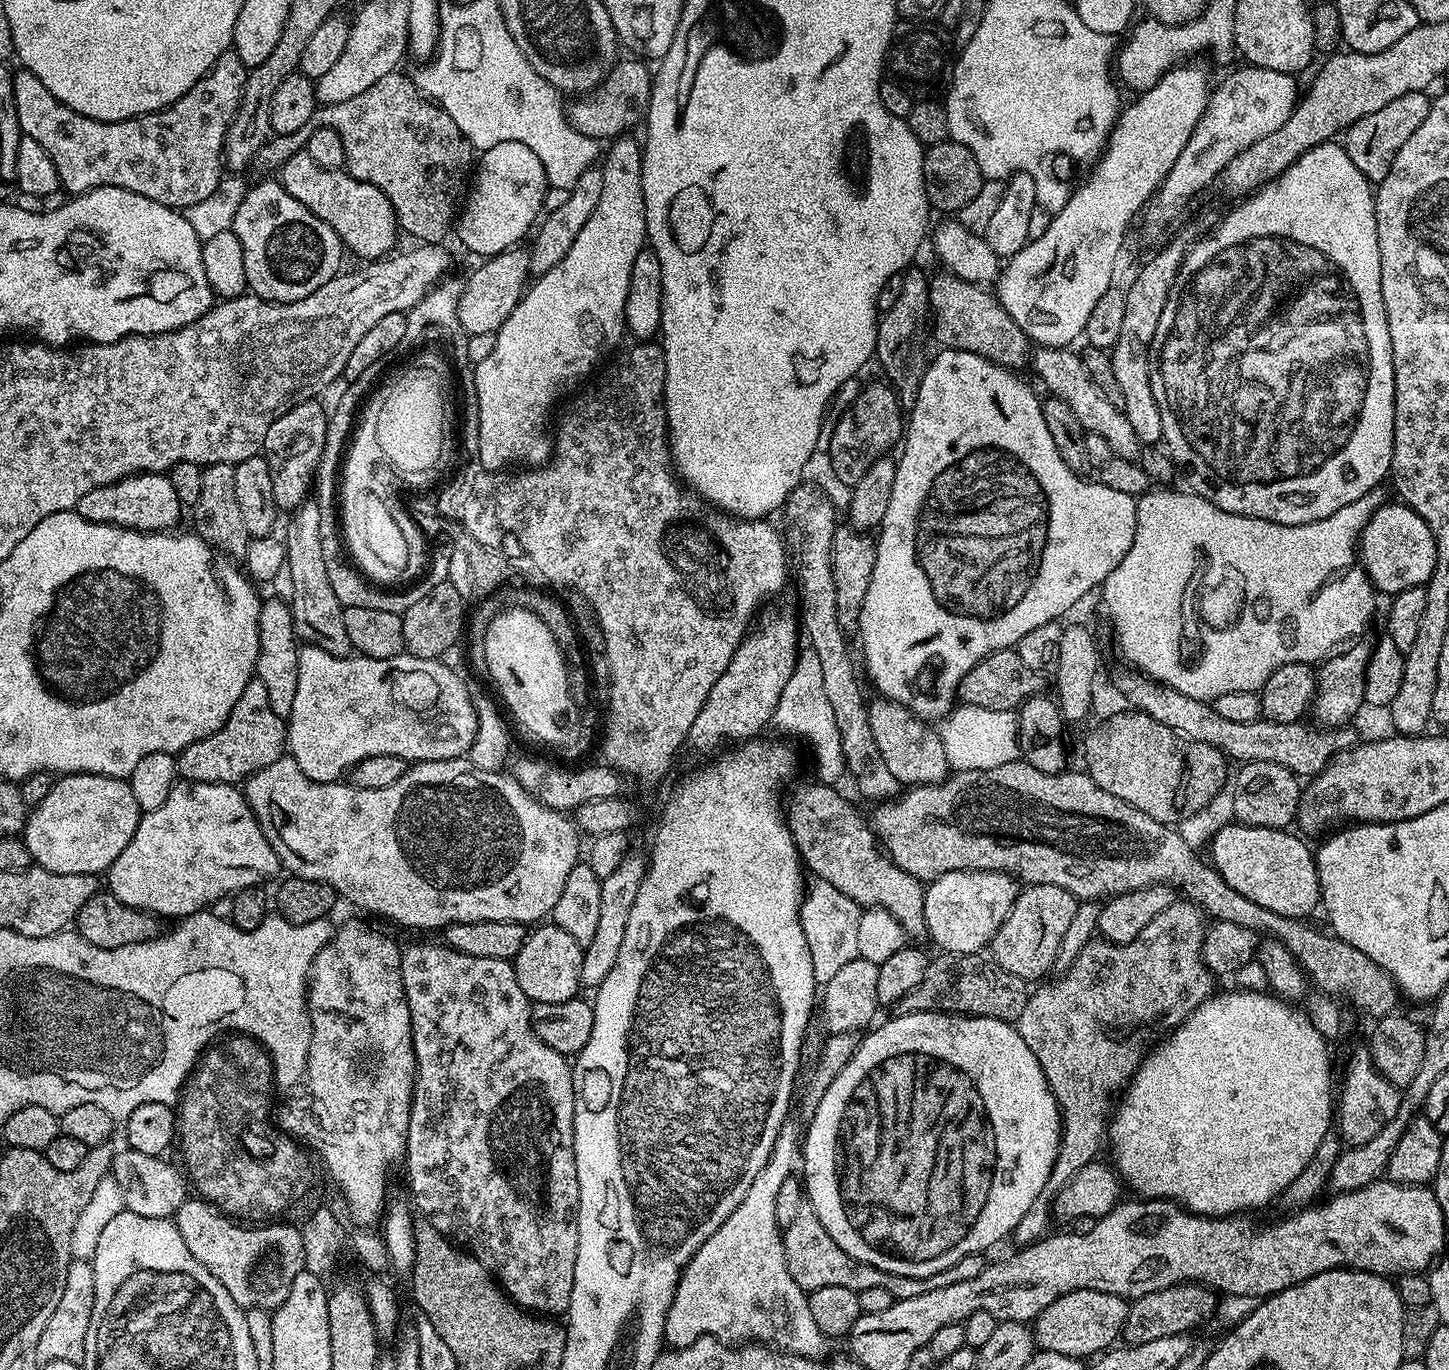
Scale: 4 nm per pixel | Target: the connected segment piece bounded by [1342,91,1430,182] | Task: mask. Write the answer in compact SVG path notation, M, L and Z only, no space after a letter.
M1427 91L1402 94L1402 98L1394 98L1394 102L1382 106L1382 110L1374 110L1374 114L1366 114L1362 118L1358 118L1358 122L1351 124L1343 133L1342 143L1350 162L1354 162L1354 166L1358 166L1358 170L1362 170L1362 174L1370 182L1382 181L1386 178L1386 174L1390 174L1390 166L1394 162L1398 150L1402 150L1402 146L1406 146L1406 138L1410 138L1410 134L1414 134L1414 130L1418 130L1418 126L1422 126L1422 122L1426 122L1430 103L1428 95Z

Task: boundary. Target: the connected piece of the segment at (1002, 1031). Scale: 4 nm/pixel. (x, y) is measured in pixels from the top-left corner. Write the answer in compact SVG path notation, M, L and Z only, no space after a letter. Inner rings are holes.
M915 1012L905 1016L893 1015L891 1019L885 1024L877 1023L867 1033L869 1036L865 1035L861 1039L860 1044L854 1050L854 1056L850 1058L850 1062L846 1062L846 1066L842 1066L842 1072L834 1078L834 1082L830 1082L826 1094L822 1094L822 1102L818 1102L814 1114L807 1121L808 1132L806 1128L802 1136L802 1172L804 1168L802 1187L806 1193L807 1203L814 1210L814 1214L818 1214L818 1222L822 1222L822 1226L826 1226L826 1234L830 1234L830 1238L834 1238L834 1242L838 1242L838 1246L842 1246L842 1250L846 1250L846 1254L850 1258L854 1258L866 1266L874 1266L883 1272L924 1280L928 1276L938 1274L938 1270L946 1270L950 1266L954 1266L954 1262L958 1262L958 1258L966 1258L966 1254L987 1253L987 1248L994 1247L1003 1236L1011 1237L1015 1233L1018 1222L1022 1222L1026 1210L1030 1210L1030 1206L1034 1206L1038 1197L1045 1195L1044 1187L1052 1173L1052 1166L1056 1161L1060 1145L1060 1108L1057 1107L1054 1094L1046 1082L1046 1074L1042 1074L1042 1066L1038 1066L1038 1058L1034 1058L1030 1046L1026 1046L1026 1042L1022 1042L1019 1030L1009 1021L986 1018L985 1016L961 1016L946 1012Z

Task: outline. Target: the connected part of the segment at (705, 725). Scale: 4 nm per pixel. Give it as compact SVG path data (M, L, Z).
M776 612L765 620L759 620L755 621L754 627L738 646L738 650L734 650L734 658L730 658L730 666L726 666L718 682L710 686L710 694L702 710L698 710L698 718L694 718L694 726L690 726L688 731L686 744L689 749L692 747L696 752L708 752L711 748L719 749L721 747L719 744L723 740L732 740L731 742L750 740L759 737L763 733L760 731L771 725L772 715L778 706L778 698L782 698L782 690L794 674L798 649L801 647L799 644L802 644L802 632L793 613L791 616L788 612Z

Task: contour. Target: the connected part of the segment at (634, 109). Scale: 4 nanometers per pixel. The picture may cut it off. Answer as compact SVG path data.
M640 58L621 59L616 67L608 73L606 79L600 81L587 94L575 97L573 104L567 105L568 120L582 134L594 138L598 142L611 142L617 137L631 133L636 123L643 121L648 115L648 103L652 97L653 69L647 68Z

